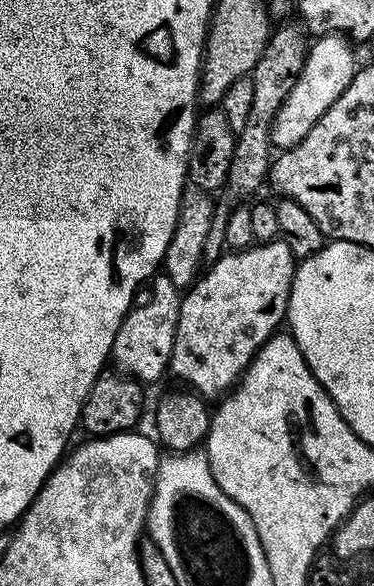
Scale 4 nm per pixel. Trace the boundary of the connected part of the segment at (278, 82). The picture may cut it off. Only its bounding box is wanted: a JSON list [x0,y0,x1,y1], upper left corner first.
[222,22,310,202]

